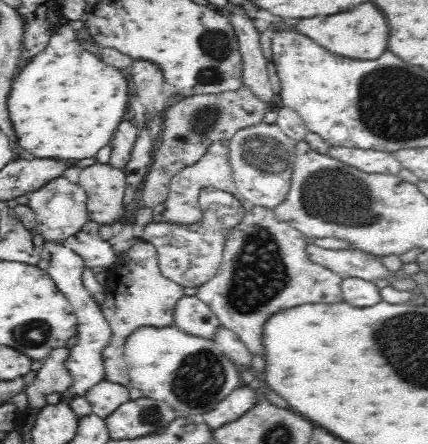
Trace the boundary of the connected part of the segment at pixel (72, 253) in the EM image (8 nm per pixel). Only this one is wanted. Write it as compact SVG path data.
M46 240L39 246L40 251L48 253L48 267L45 272L51 276L58 289L72 302L77 317L77 335L68 346L68 357L65 366L72 374L73 384L66 390L66 395L84 396L96 383L106 380L106 364L102 358L103 349L111 342L111 331L107 319L94 302L92 294L82 278L85 269L84 258L76 250L66 246L63 241Z

